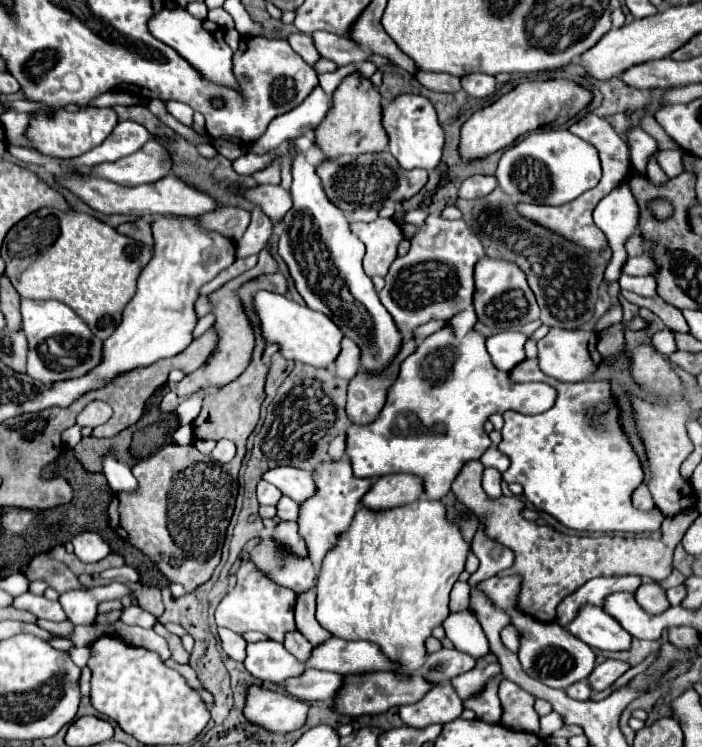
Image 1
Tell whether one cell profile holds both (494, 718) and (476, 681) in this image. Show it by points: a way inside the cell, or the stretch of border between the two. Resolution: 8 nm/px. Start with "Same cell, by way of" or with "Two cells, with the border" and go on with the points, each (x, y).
Two cells, with the border (463, 701), (469, 700), (483, 692), (495, 677), (501, 675)

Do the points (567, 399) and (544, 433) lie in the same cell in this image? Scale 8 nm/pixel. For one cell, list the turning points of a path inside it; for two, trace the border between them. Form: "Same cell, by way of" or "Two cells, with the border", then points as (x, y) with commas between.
Same cell, by way of (554, 414)

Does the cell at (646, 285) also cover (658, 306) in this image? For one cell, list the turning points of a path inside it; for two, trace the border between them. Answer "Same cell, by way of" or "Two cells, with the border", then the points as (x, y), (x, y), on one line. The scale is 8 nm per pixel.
Two cells, with the border (621, 290), (630, 291), (634, 294), (638, 294), (638, 296), (643, 296), (646, 298), (654, 298), (654, 296), (657, 295)

